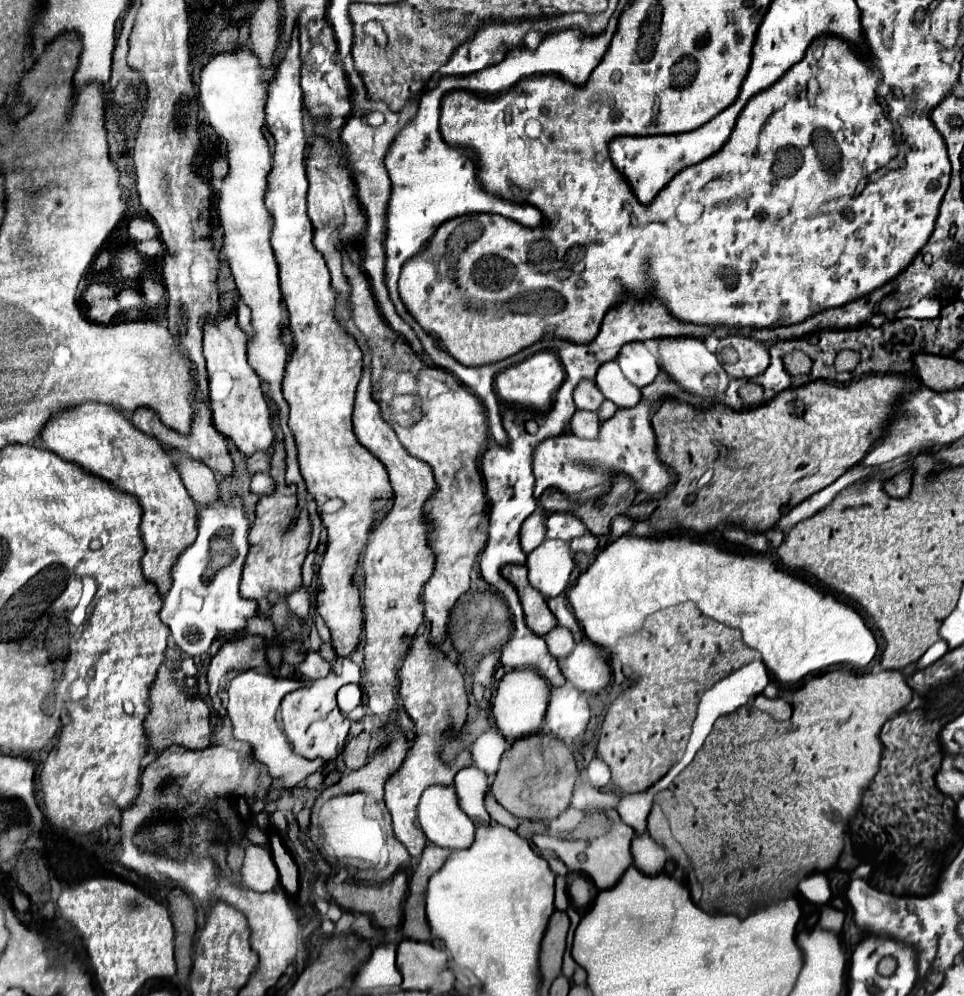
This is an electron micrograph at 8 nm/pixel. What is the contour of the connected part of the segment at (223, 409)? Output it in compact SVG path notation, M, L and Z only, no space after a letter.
M235 312L219 316L215 326L203 328L203 356L207 360L211 412L217 430L233 440L245 456L251 456L257 450L269 450L275 442L271 412L261 390L261 380L247 362L247 336L239 328Z

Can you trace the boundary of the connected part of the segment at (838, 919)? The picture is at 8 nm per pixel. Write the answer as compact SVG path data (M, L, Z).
M823 906L821 908L821 920L819 920L821 928L833 930L833 932L841 932L843 920L845 920L845 914L841 910L837 910L833 906Z

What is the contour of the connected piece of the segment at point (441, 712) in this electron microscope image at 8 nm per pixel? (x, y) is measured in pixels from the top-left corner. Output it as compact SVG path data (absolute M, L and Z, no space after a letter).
M423 624L417 632L417 638L413 638L411 648L399 670L401 702L415 724L417 738L413 740L401 768L395 774L391 774L385 784L385 804L393 816L395 836L399 842L405 844L411 856L421 856L427 842L425 834L413 824L415 808L419 804L423 790L433 784L453 784L455 774L461 768L467 768L473 764L469 750L463 750L451 762L441 760L441 744L447 738L447 734L457 734L461 730L467 718L469 702L467 702L463 672L439 648L427 644L427 638L429 638L429 632L427 632L427 626Z

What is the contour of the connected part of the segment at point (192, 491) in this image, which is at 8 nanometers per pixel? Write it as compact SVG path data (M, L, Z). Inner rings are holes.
M169 450L169 456L173 456L173 460L179 460L179 474L181 474L181 480L189 492L189 496L201 506L209 506L209 504L215 504L219 502L219 488L217 488L217 482L215 482L215 476L213 472L197 462L197 460L191 460L187 458L183 452L179 450Z

